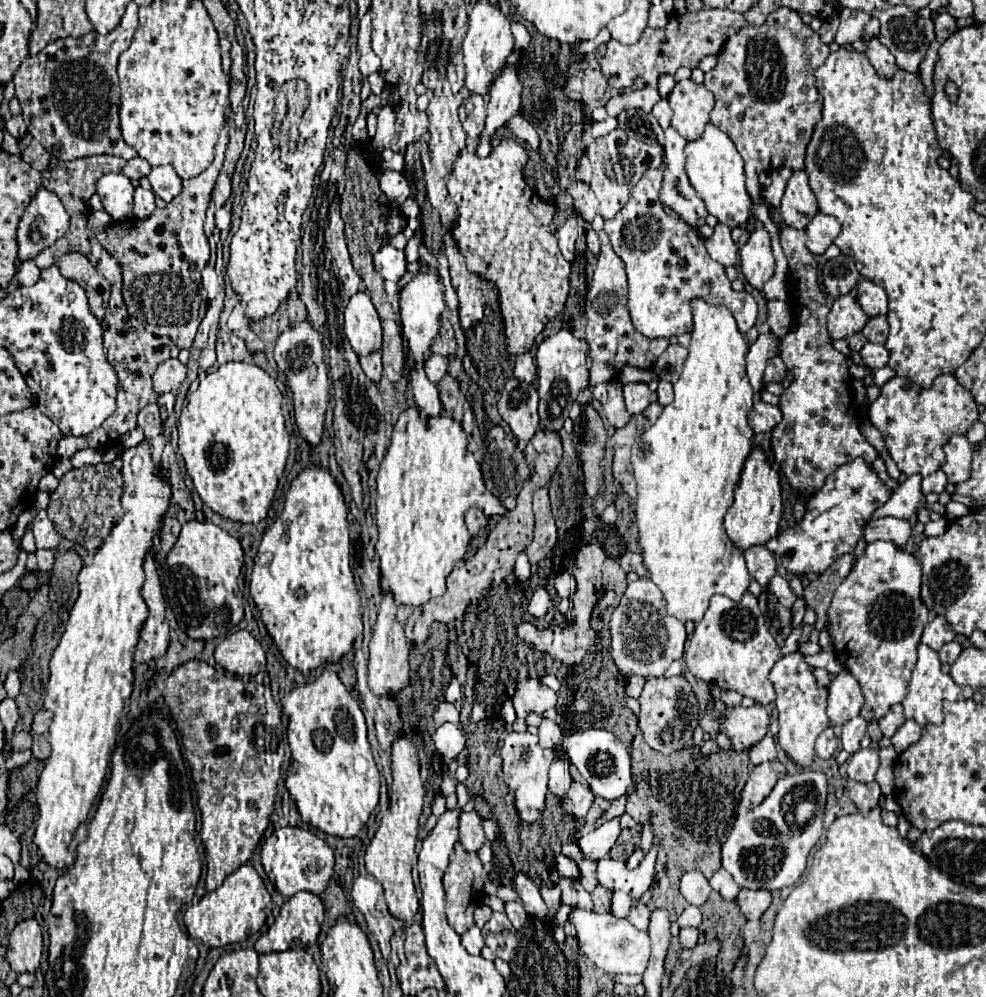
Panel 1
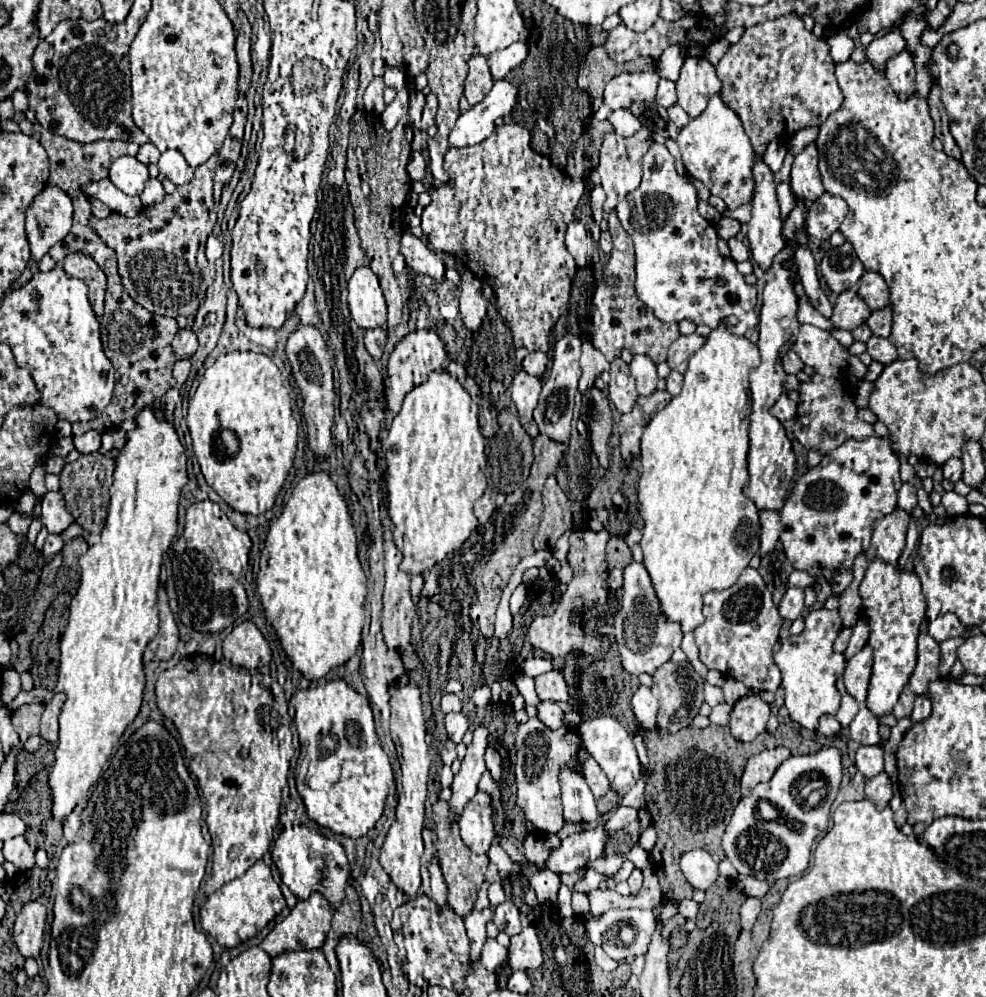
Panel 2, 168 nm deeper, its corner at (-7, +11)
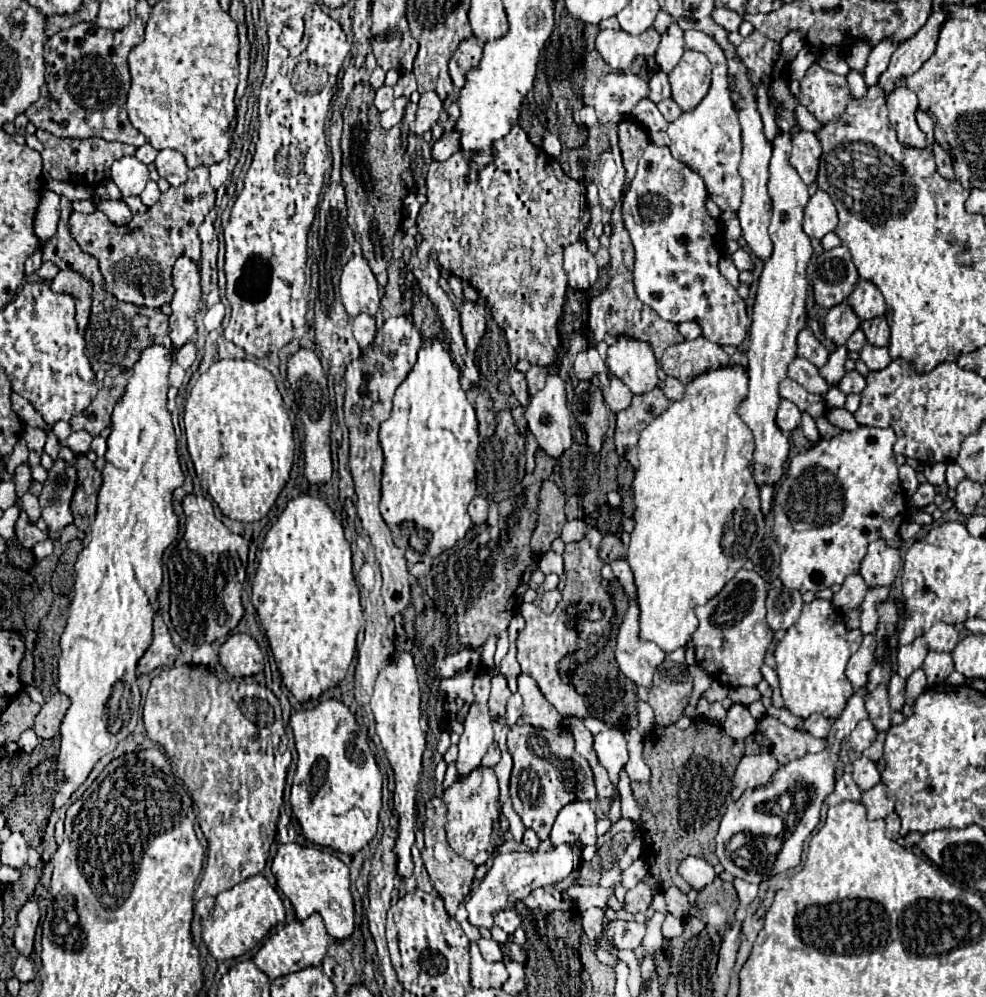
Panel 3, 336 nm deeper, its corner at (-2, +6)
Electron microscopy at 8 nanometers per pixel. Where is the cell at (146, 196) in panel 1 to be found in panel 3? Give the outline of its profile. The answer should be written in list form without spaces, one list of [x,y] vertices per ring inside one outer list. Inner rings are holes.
[[[148,181],[148,185],[146,185],[146,189],[142,191],[140,199],[142,199],[142,203],[144,203],[146,207],[152,207],[152,205],[160,199],[160,189],[158,189],[158,185],[156,185],[154,181]]]

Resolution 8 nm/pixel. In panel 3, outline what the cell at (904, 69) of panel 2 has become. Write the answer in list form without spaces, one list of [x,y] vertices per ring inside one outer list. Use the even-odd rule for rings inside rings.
[[[900,77],[896,81],[896,89],[886,95],[888,111],[890,111],[890,123],[894,125],[900,143],[924,149],[926,147],[926,135],[918,129],[914,113],[918,109],[918,99],[914,91],[908,91],[906,79]]]

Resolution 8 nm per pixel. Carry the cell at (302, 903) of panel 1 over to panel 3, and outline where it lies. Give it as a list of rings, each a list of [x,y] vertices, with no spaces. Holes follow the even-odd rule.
[[[312,913],[308,919],[304,919],[304,921],[296,919],[292,923],[286,923],[280,931],[276,931],[274,935],[270,935],[268,941],[254,955],[254,963],[270,979],[276,979],[276,977],[282,977],[286,973],[306,969],[310,965],[320,965],[322,959],[324,959],[324,955],[326,955],[328,943],[330,943],[330,935],[324,929],[324,921],[322,921],[320,913]]]

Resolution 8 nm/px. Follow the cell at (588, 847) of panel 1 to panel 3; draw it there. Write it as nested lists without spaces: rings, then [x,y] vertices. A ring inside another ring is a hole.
[[[558,845],[546,853],[540,853],[540,851],[500,853],[494,859],[484,881],[480,883],[480,889],[474,891],[474,895],[470,895],[470,899],[466,901],[468,921],[476,927],[490,929],[494,925],[494,915],[500,909],[512,909],[514,903],[520,899],[526,899],[530,895],[530,891],[534,891],[538,887],[554,885],[554,883],[566,879],[572,871],[580,869],[582,849],[584,849],[584,845]]]

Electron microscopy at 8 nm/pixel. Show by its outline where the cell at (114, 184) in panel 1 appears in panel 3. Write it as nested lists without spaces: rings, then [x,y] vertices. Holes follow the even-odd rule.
[[[122,157],[112,165],[112,181],[118,185],[122,197],[140,195],[150,179],[148,167],[136,157]]]

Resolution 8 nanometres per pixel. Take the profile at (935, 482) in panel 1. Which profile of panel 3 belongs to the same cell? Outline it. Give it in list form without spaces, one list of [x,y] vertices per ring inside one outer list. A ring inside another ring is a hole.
[[[948,463],[948,469],[946,469],[946,483],[950,489],[956,489],[956,485],[966,477],[966,473],[960,469],[960,465],[956,463]]]

